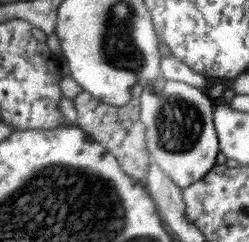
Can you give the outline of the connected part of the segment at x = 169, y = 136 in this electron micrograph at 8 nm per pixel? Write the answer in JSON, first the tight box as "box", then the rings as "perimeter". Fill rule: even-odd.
{"box":[137,80,220,189],"perimeter":[[[165,80],[165,83],[153,84],[153,86],[154,90],[149,90],[143,83],[137,89],[140,96],[140,118],[146,127],[147,151],[155,164],[171,178],[173,183],[177,187],[185,189],[201,180],[216,165],[217,154],[220,150],[213,121],[215,101],[198,87],[187,85],[182,81]]]}

